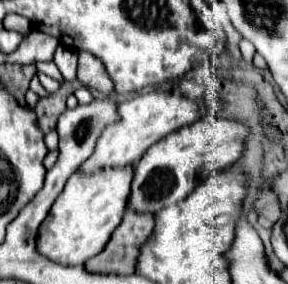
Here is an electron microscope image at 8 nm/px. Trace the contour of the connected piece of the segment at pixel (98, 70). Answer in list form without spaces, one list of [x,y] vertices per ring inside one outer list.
[[[80,52],[78,58],[78,80],[90,88],[90,90],[98,90],[104,96],[112,94],[112,82],[102,66],[102,62],[92,56],[90,52]]]

